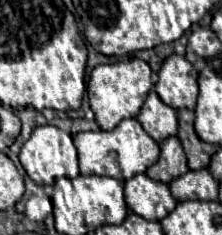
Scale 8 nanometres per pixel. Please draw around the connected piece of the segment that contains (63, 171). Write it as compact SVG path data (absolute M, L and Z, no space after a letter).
M42 125L36 127L30 135L30 139L20 149L20 163L26 169L28 177L36 181L38 185L52 185L58 177L74 179L78 177L78 159L76 159L76 147L72 143L70 133L54 127L54 125Z

